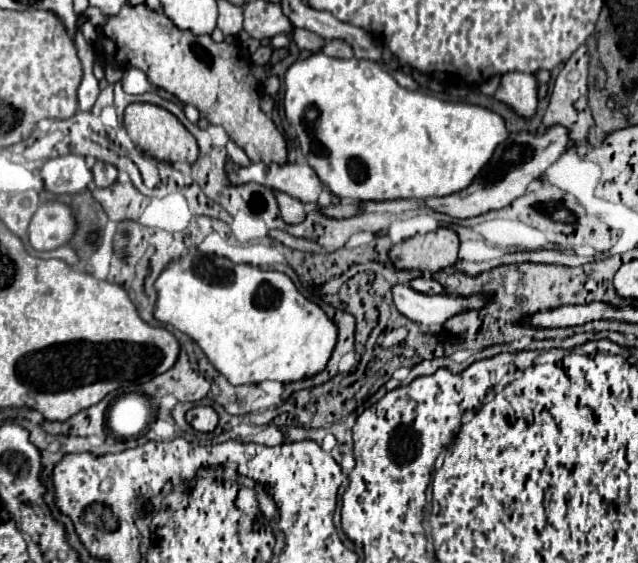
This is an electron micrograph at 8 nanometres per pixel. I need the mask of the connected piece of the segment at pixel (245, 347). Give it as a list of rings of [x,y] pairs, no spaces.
[[[199,250],[185,252],[177,262],[169,264],[167,270],[155,282],[157,304],[153,316],[159,322],[171,324],[173,328],[191,336],[209,362],[235,386],[259,384],[265,380],[295,382],[311,378],[325,370],[337,342],[335,322],[317,306],[307,300],[293,280],[277,270],[261,270],[249,264],[233,264],[221,256],[205,256]]]

